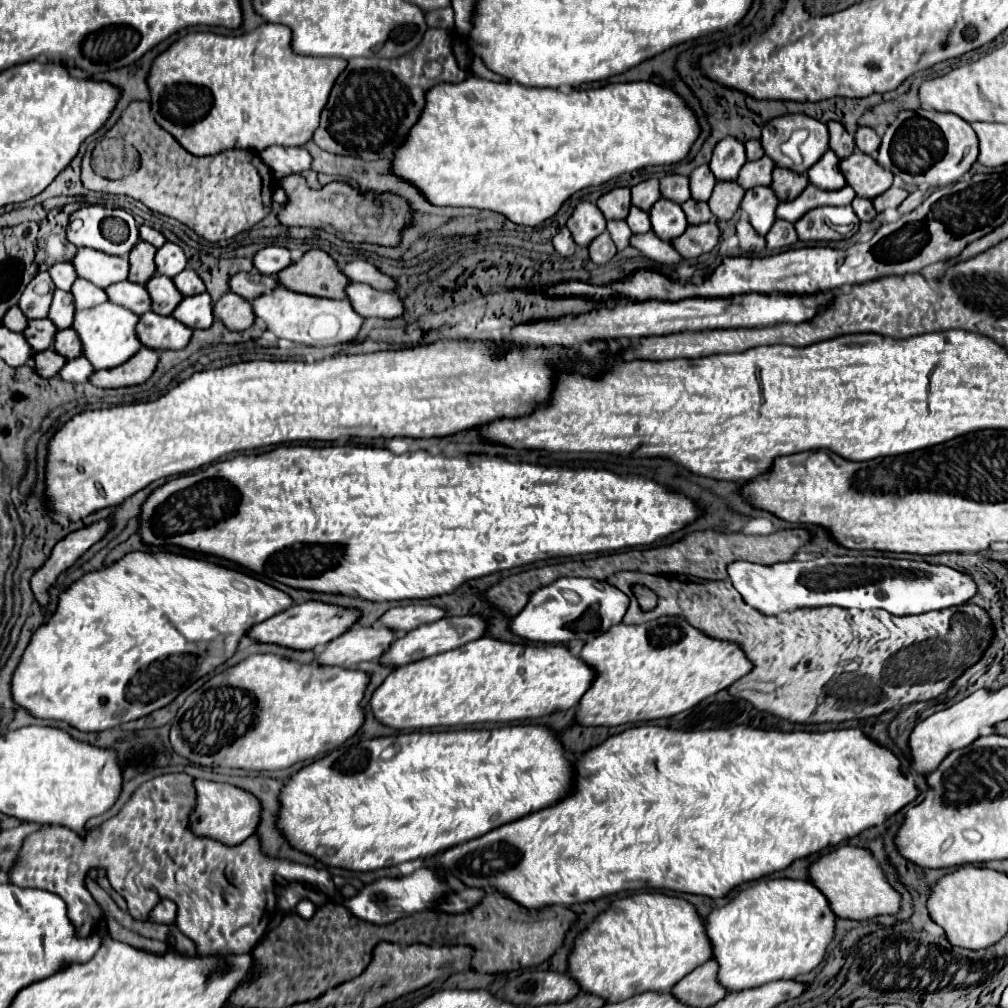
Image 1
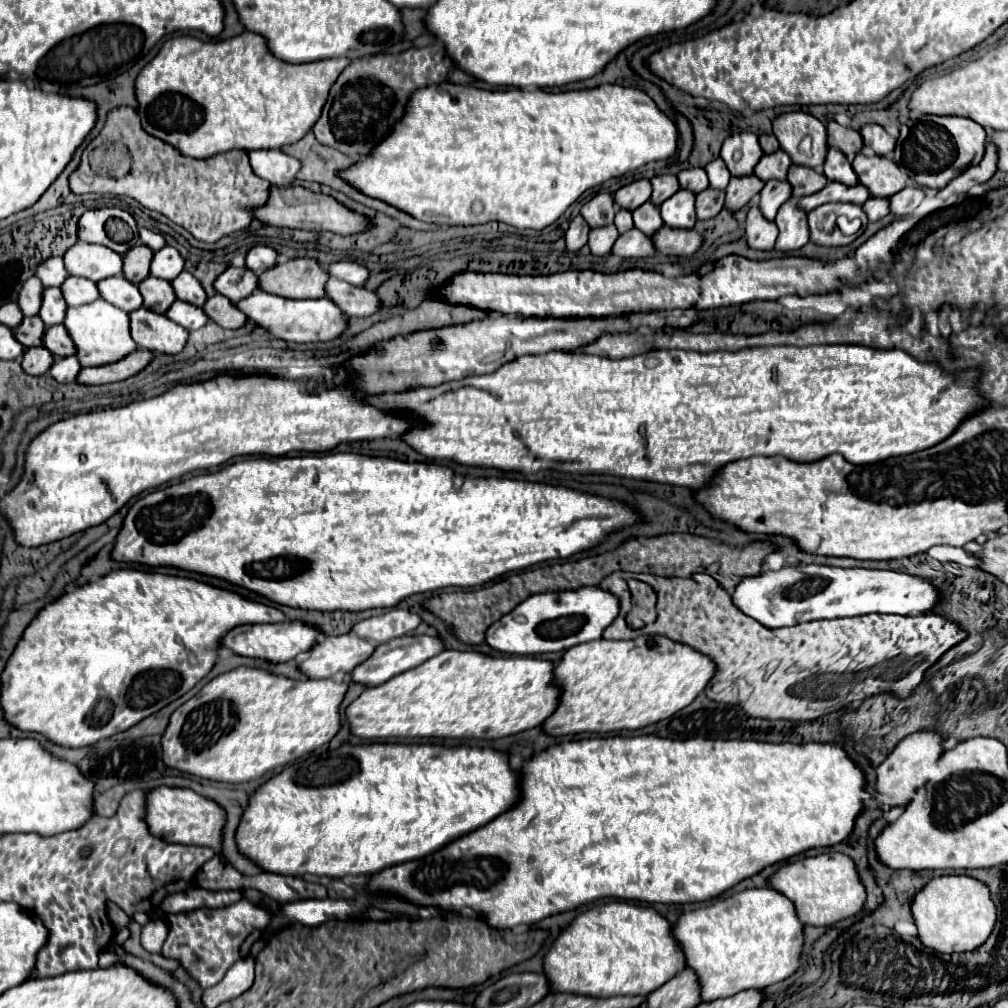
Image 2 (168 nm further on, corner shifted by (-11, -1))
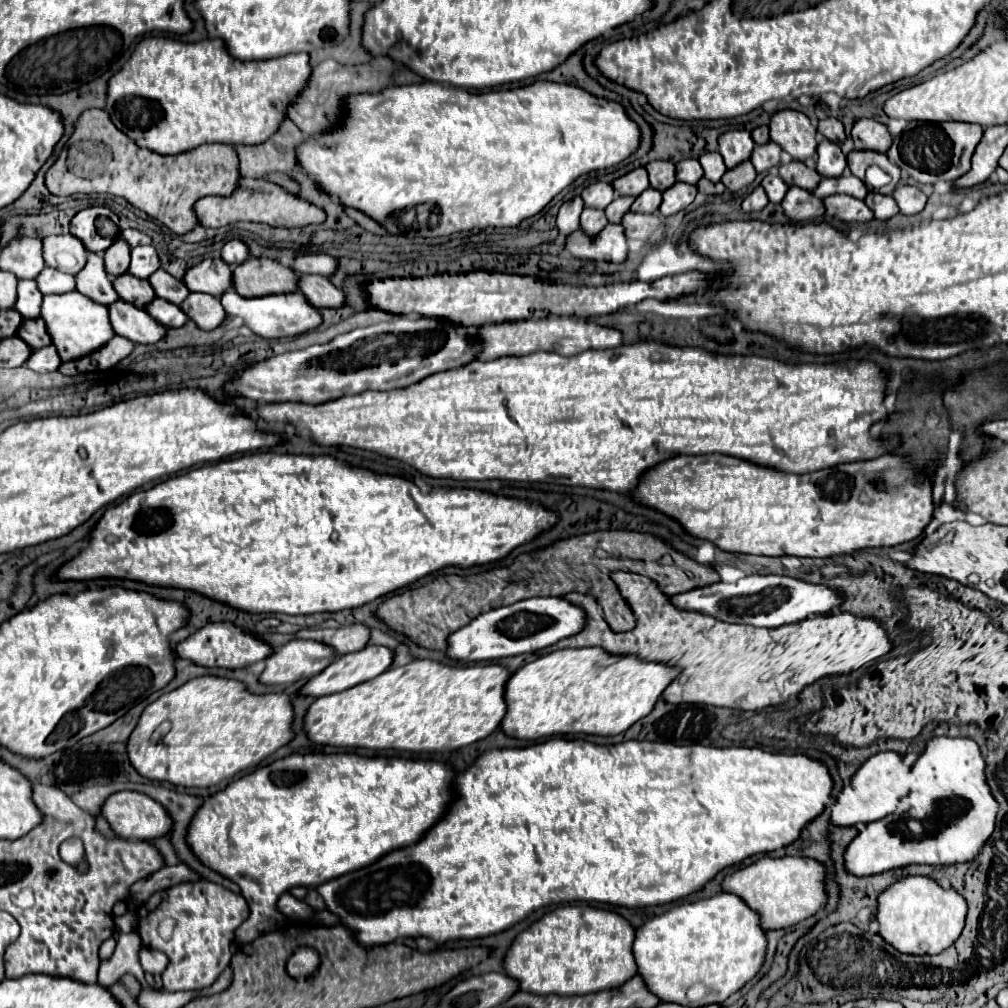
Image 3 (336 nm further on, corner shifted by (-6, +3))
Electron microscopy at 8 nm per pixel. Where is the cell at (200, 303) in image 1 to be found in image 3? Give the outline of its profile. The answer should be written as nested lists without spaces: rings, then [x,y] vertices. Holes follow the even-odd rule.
[[[154,298],[150,306],[146,306],[146,312],[150,312],[150,316],[158,320],[160,324],[164,324],[166,328],[180,328],[188,322],[188,316],[182,312],[180,306],[160,300],[160,298]]]

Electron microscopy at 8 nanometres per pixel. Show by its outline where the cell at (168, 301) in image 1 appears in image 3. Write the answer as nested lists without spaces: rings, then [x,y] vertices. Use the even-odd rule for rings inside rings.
[[[122,274],[114,280],[114,288],[120,296],[120,300],[136,304],[138,308],[146,308],[154,298],[154,288],[150,286],[148,280],[144,278],[136,278],[132,274]]]

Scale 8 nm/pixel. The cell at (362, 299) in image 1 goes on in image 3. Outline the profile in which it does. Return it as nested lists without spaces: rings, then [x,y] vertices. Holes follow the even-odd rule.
[[[300,276],[300,290],[316,308],[342,308],[346,304],[346,292],[324,276]]]

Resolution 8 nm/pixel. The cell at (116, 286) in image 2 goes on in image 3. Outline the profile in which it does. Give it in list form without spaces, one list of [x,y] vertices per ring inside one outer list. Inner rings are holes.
[[[90,254],[86,268],[76,276],[76,290],[106,306],[120,300],[120,296],[114,290],[114,280],[104,268],[102,254]]]

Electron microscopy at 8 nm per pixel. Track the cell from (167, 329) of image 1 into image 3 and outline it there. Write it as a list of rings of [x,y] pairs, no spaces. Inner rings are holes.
[[[118,300],[108,306],[110,322],[118,336],[132,340],[134,344],[156,344],[166,336],[166,328],[148,316],[146,310]]]

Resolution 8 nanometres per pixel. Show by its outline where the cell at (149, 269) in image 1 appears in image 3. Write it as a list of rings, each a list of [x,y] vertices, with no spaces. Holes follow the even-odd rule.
[[[118,238],[104,256],[104,264],[106,264],[106,272],[114,278],[122,276],[128,272],[130,268],[130,246],[124,238]]]

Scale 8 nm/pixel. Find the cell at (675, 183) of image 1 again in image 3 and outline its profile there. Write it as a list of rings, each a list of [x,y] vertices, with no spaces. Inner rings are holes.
[[[682,160],[676,164],[676,180],[680,180],[680,182],[698,184],[702,174],[704,174],[704,170],[698,160]]]

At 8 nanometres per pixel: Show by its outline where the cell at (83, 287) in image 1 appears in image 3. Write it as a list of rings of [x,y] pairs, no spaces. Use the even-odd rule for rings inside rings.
[[[44,268],[42,276],[38,276],[36,282],[42,294],[66,294],[76,290],[76,278],[54,268]]]

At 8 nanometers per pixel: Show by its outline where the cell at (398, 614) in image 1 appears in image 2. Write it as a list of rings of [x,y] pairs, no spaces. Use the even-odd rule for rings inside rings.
[[[389,610],[383,616],[373,616],[373,618],[357,622],[351,628],[351,634],[375,644],[383,644],[385,640],[407,634],[419,624],[421,624],[421,618],[417,614],[411,614],[407,610]]]

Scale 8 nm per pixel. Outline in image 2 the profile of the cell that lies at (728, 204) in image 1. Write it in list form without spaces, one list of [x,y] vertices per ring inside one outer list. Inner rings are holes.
[[[755,174],[751,176],[741,176],[741,178],[731,178],[729,186],[727,186],[727,200],[725,200],[725,206],[733,212],[733,210],[739,210],[743,208],[753,194],[761,192],[763,188],[763,180],[759,180]]]

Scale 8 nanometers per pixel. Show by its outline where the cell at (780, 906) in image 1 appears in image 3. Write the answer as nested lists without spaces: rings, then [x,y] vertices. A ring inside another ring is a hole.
[[[730,892],[676,906],[638,928],[634,940],[638,972],[646,978],[648,988],[662,998],[662,1002],[676,1002],[684,1006],[724,1002],[760,972],[766,950],[768,938],[758,912],[752,910],[740,896]],[[696,982],[710,988],[714,996],[690,1002],[686,998],[686,990]]]

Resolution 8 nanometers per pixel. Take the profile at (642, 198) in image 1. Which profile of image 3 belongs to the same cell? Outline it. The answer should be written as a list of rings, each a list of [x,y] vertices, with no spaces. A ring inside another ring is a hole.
[[[656,160],[656,162],[646,164],[646,170],[650,174],[650,186],[654,190],[664,192],[666,186],[670,188],[676,182],[676,178],[674,178],[674,164],[672,162],[660,162],[660,160]]]

